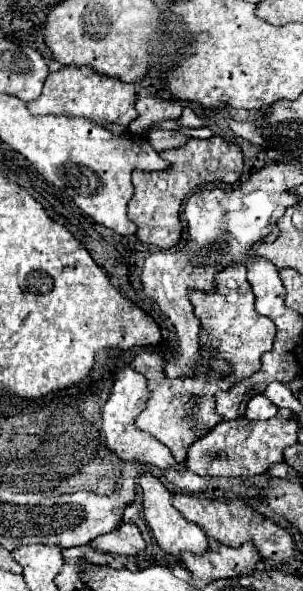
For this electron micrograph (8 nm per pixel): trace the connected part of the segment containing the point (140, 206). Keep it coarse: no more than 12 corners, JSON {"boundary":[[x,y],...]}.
{"boundary":[[213,136],[173,152],[133,172],[137,238],[179,242],[179,208],[207,184],[235,184],[241,148]]}

